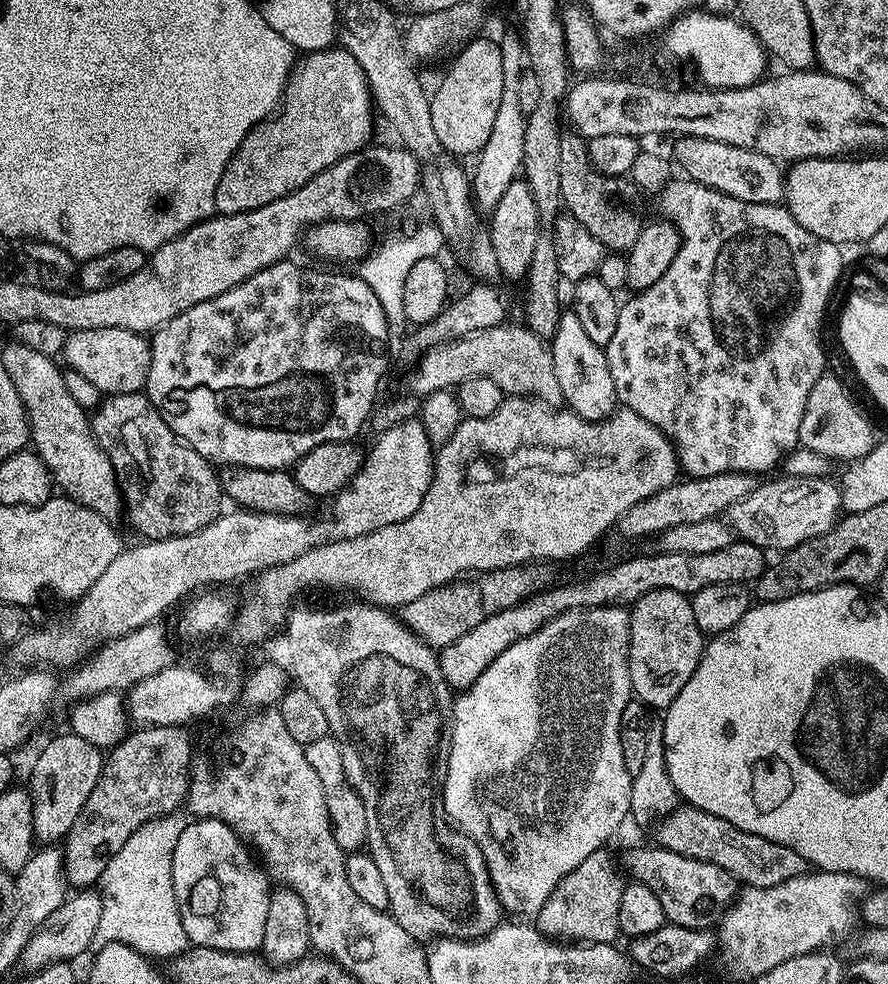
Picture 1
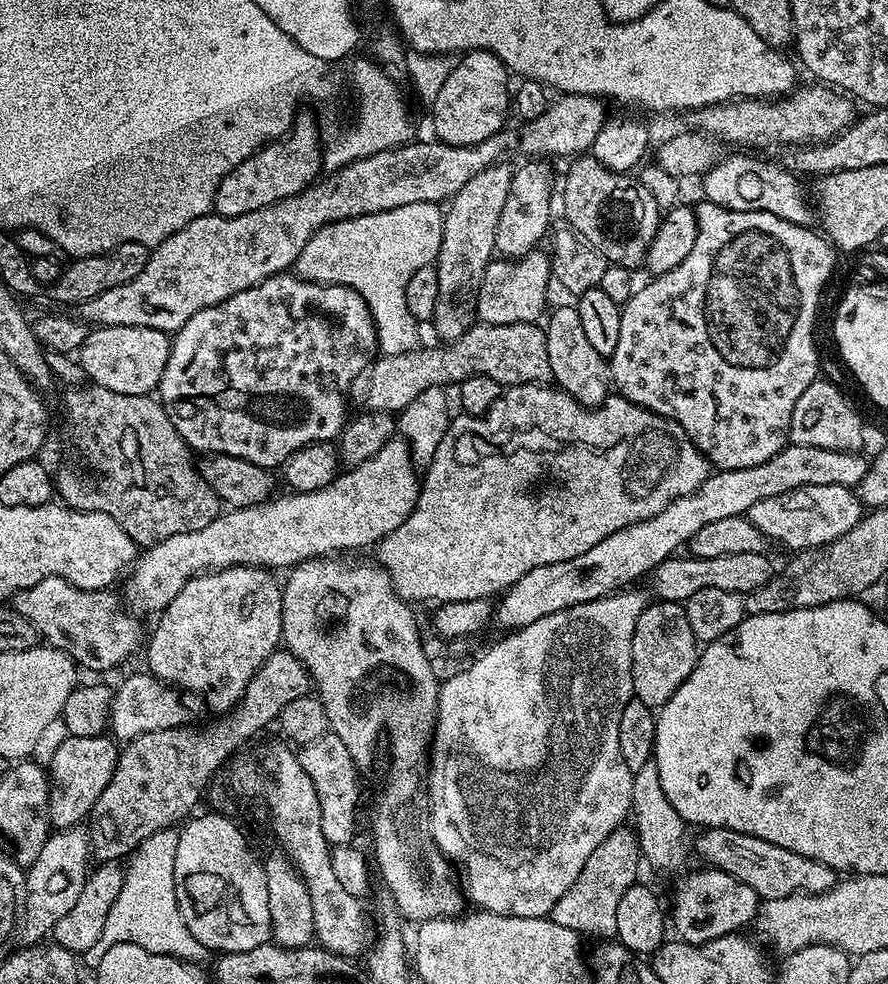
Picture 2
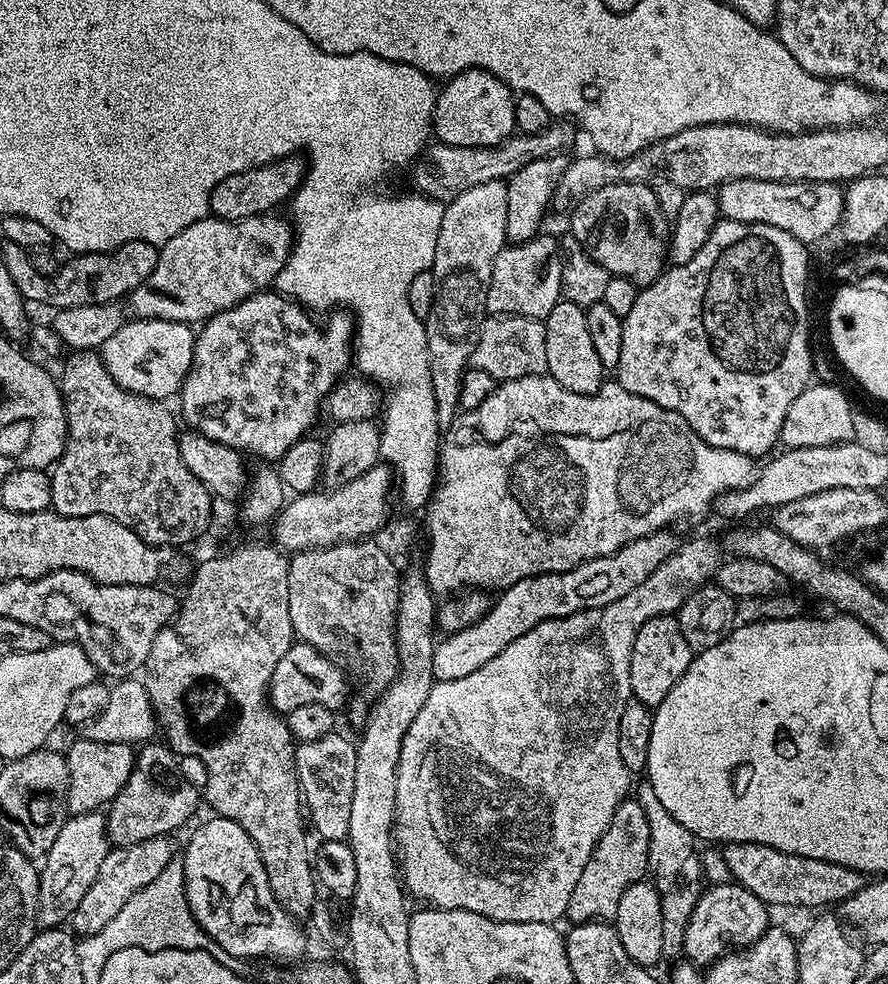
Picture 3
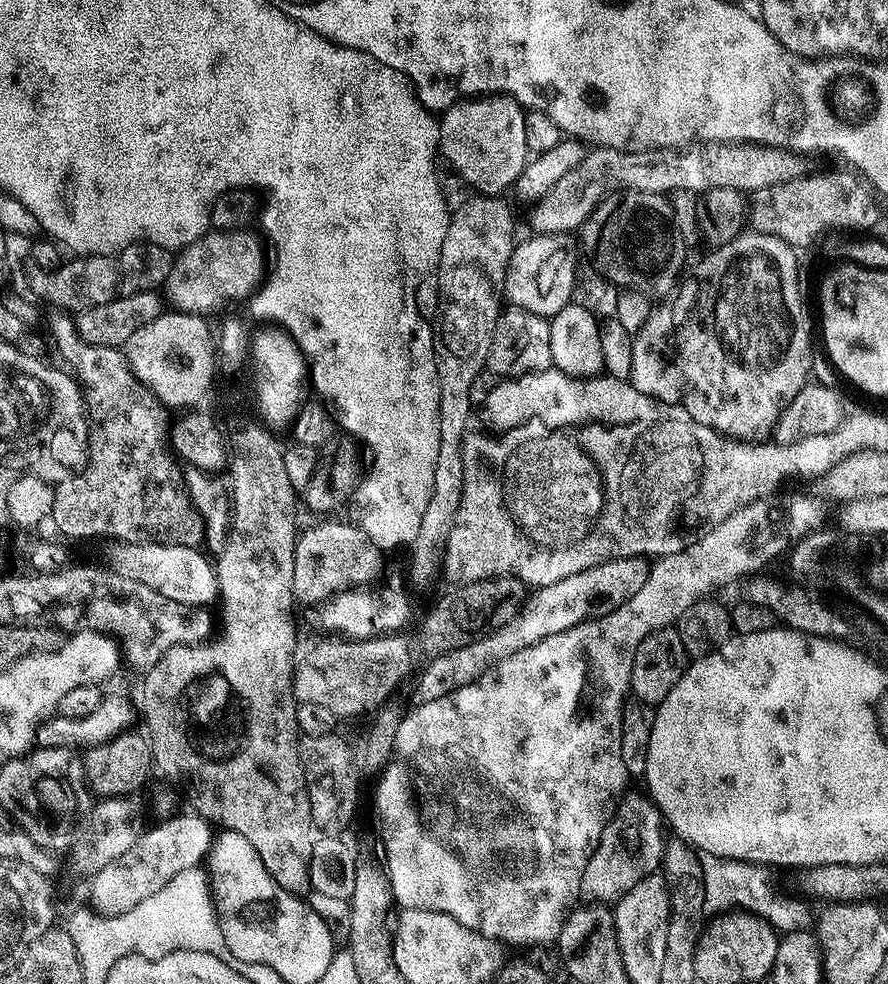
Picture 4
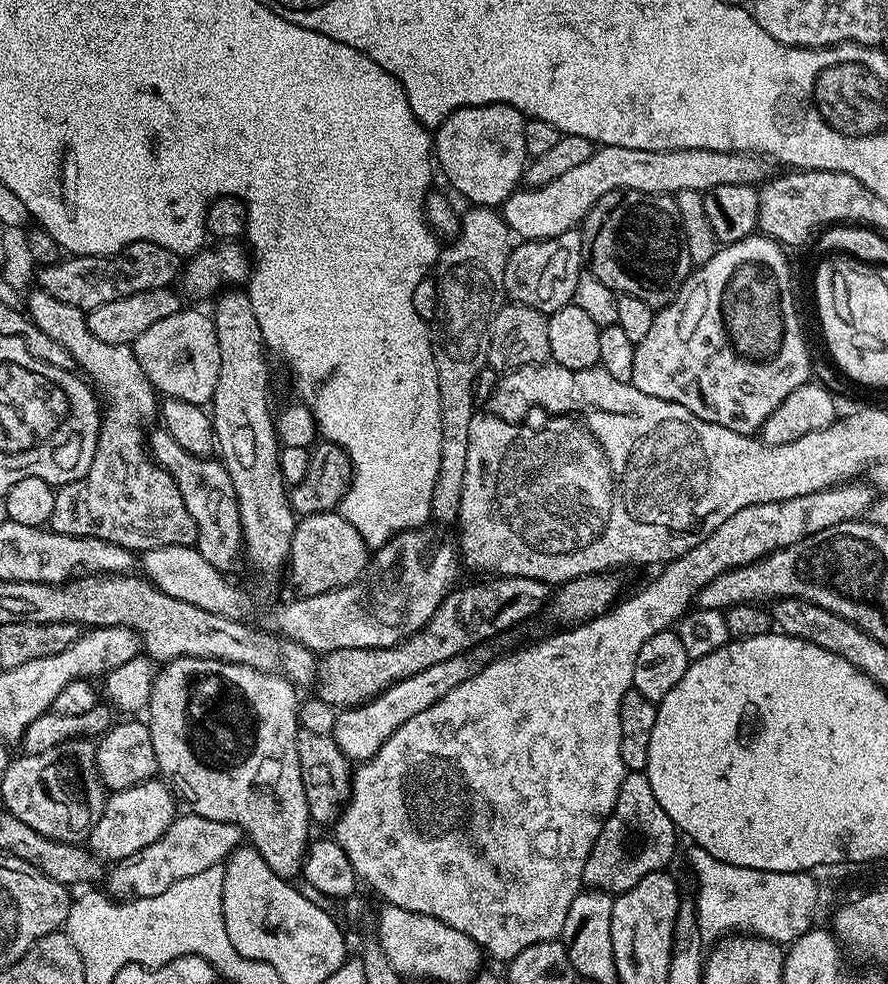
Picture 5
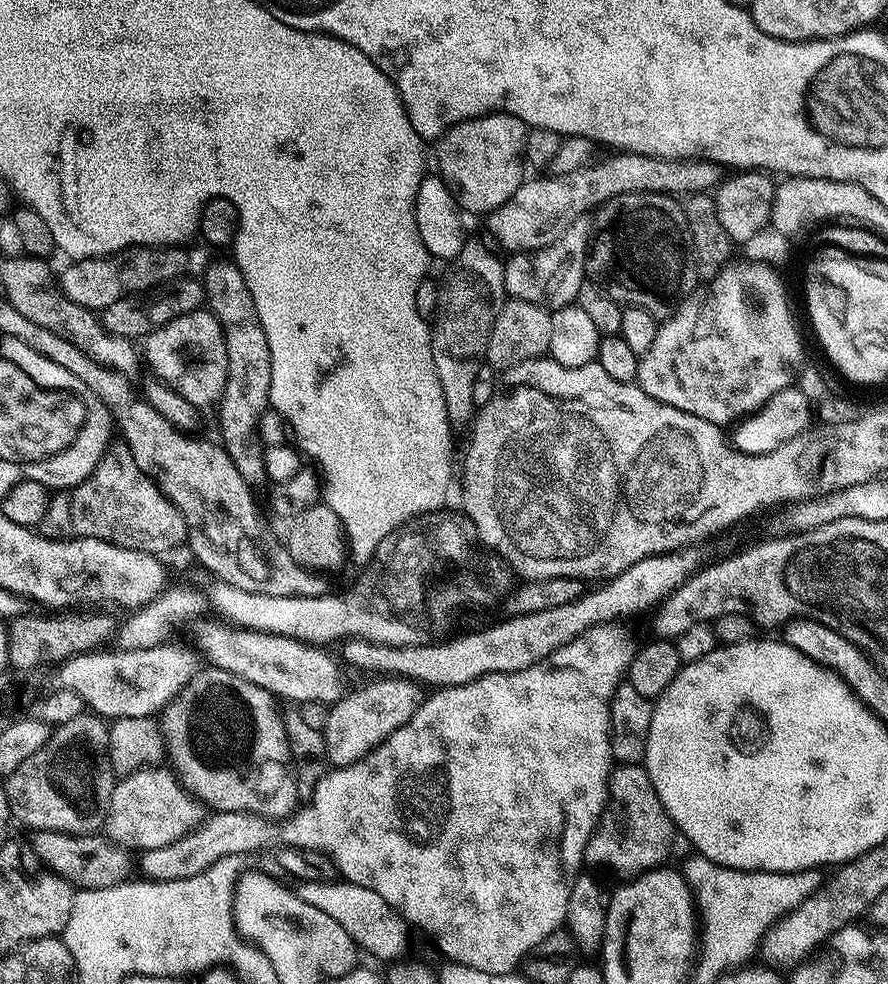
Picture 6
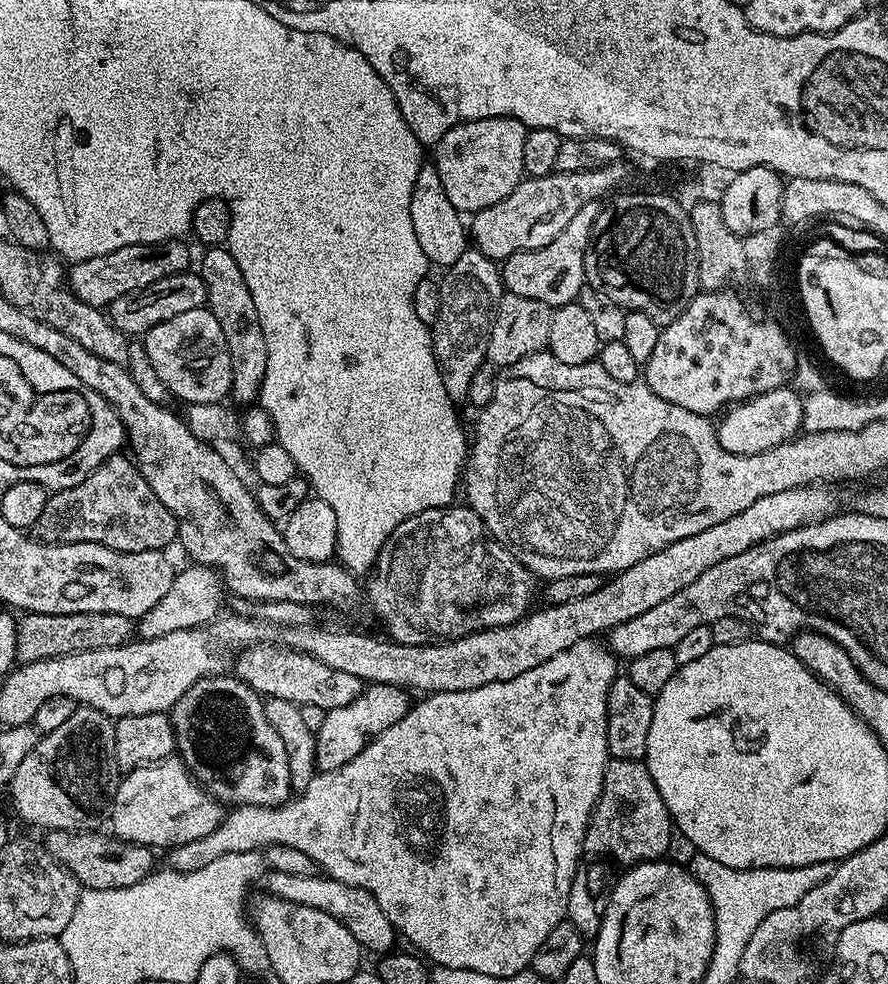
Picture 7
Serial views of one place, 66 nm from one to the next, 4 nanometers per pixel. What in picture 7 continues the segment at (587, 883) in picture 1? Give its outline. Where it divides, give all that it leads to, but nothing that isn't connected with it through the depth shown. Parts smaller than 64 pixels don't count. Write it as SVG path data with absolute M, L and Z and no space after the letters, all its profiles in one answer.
M609 759L608 767L604 769L600 801L592 811L592 819L588 821L584 835L584 852L592 858L617 860L623 866L648 864L669 855L672 832L674 836L672 816L662 794L658 794L658 786L654 786L647 763Z

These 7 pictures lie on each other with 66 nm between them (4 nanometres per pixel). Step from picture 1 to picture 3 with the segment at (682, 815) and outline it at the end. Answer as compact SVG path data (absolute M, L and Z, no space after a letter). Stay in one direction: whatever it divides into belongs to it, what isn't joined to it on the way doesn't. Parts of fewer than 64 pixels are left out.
M758 843L727 844L723 847L722 855L729 875L772 908L775 906L818 908L832 902L838 904L848 900L858 890L864 888L866 883L863 873L840 863L826 862L824 859L804 855L786 854L777 848Z

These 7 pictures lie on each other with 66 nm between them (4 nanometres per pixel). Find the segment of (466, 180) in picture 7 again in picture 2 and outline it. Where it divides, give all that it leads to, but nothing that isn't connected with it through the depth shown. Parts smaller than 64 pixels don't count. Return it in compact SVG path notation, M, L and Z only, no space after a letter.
M473 50L457 60L460 61L449 67L438 94L430 101L432 124L443 143L471 148L505 131L504 115L510 112L510 73L493 52Z

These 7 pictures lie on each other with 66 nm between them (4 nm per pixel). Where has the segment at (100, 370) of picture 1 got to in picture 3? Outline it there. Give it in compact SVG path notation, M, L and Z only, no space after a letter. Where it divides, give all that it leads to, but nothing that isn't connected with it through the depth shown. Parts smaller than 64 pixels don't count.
M129 319L114 334L114 338L106 338L106 342L98 349L100 360L106 366L106 370L128 392L139 396L148 396L151 400L167 401L167 396L175 397L188 371L192 368L192 355L196 345L197 333L189 325L182 322L170 322L169 320L142 320Z

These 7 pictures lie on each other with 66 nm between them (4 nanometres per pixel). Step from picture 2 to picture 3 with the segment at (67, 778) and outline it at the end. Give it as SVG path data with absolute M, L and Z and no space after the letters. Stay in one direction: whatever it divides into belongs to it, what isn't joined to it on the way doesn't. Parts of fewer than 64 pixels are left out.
M79 738L66 751L68 766L68 794L66 808L69 813L94 812L112 803L112 799L126 786L126 778L130 778L136 766L137 753L133 745L118 742L94 742L87 738Z

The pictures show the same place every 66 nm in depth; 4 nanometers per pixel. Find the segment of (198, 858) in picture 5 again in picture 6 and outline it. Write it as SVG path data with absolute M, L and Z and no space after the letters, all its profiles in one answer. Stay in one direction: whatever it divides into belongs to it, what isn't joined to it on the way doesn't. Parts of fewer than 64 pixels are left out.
M217 812L209 815L199 826L187 832L182 838L178 838L174 842L170 842L166 846L158 846L154 850L144 852L141 855L138 872L140 868L141 877L148 880L181 880L182 878L190 878L194 874L202 874L202 870L206 870L214 862L218 862L218 858L226 858L227 856L244 856L248 852L256 852L268 839L271 838L272 832L268 829L269 824L263 817L255 816L249 812Z

